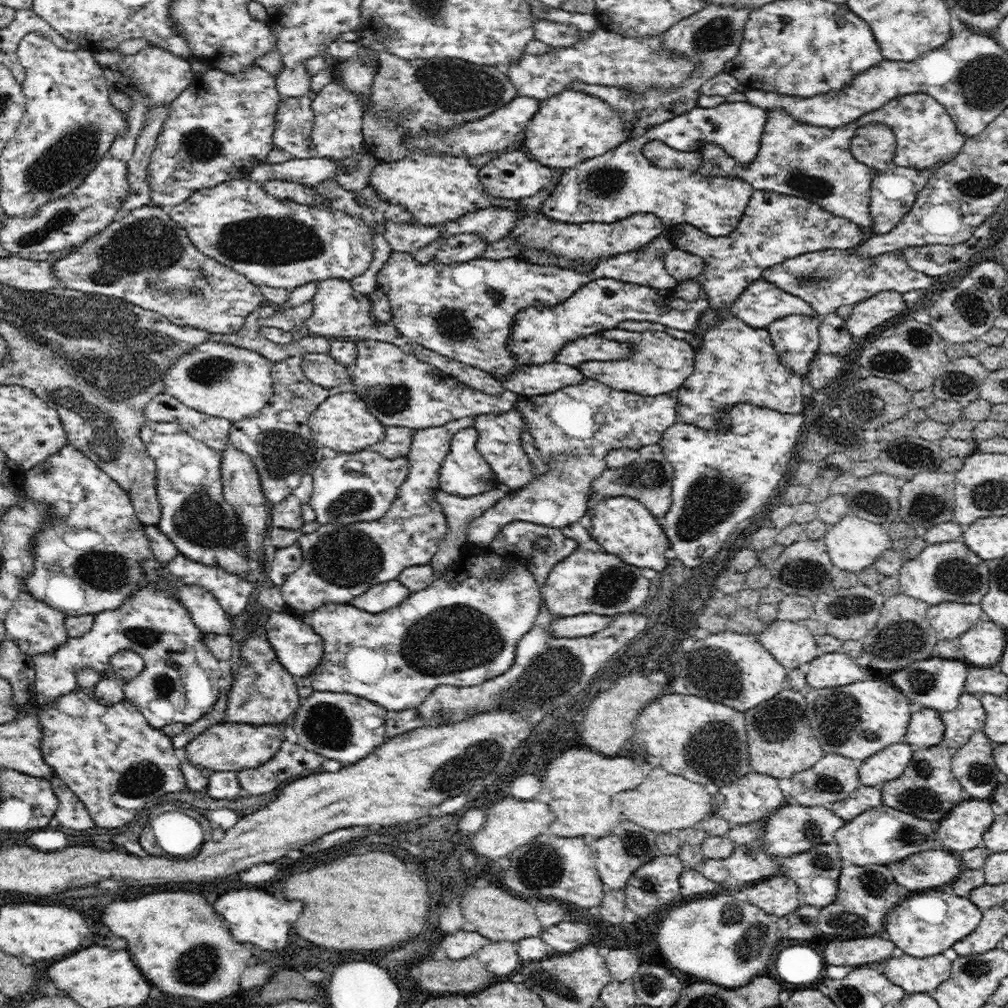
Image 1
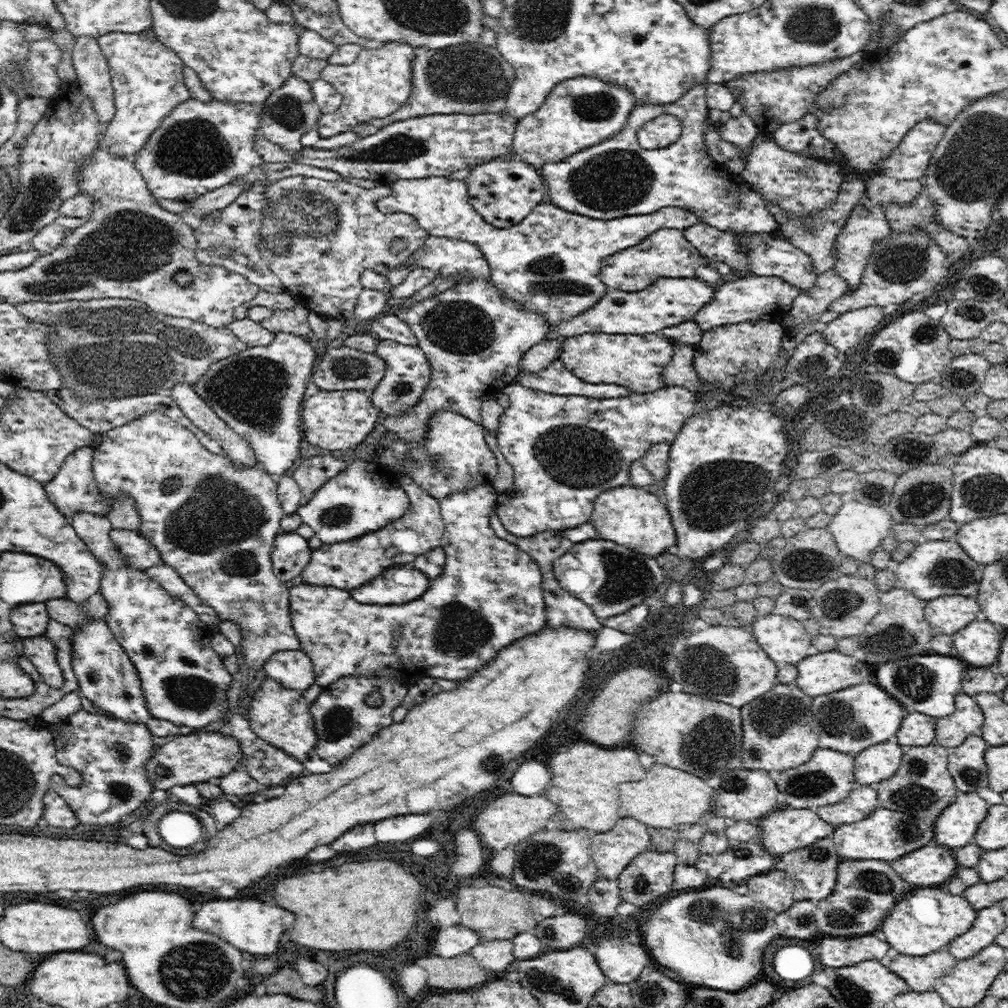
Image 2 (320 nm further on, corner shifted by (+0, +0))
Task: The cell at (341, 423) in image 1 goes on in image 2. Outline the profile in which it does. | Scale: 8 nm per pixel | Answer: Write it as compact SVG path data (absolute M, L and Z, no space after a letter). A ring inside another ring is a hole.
M320 389L316 394L314 394L311 397L308 397L303 401L302 407L301 407L301 424L300 428L302 429L302 438L303 440L308 441L310 444L314 445L314 447L320 447L321 449L325 449L327 453L346 453L347 450L352 449L354 450L360 443L364 443L364 440L366 440L366 436L372 432L372 429L374 426L376 426L376 423L382 420L382 417L380 416L378 409L374 406L374 403L372 402L371 396L369 393L365 391L358 391L358 390L349 390L349 391L325 391Z

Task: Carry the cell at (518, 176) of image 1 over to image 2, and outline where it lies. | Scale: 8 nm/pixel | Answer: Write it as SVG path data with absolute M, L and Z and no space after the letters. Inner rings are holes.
M497 157L472 169L464 181L468 185L470 204L488 224L496 228L510 228L522 222L548 191L541 173L531 164Z

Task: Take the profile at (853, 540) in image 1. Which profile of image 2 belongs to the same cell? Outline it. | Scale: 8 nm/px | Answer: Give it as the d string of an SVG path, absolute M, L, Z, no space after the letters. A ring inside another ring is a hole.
M851 499L843 502L840 511L831 518L828 530L833 534L840 554L843 558L852 559L855 562L866 561L874 552L880 542L888 535L892 535L891 528L894 526L891 515L887 508L869 505Z

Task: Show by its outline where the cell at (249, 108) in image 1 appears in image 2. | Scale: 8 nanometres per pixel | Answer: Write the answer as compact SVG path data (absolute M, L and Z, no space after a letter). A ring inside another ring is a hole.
M190 98L174 108L150 135L145 147L134 155L136 170L142 173L148 188L158 201L170 199L189 203L196 200L205 192L223 187L248 174L252 168L263 162L260 153L255 150L260 113L256 111L256 105L248 103L228 103L214 98L206 102Z

